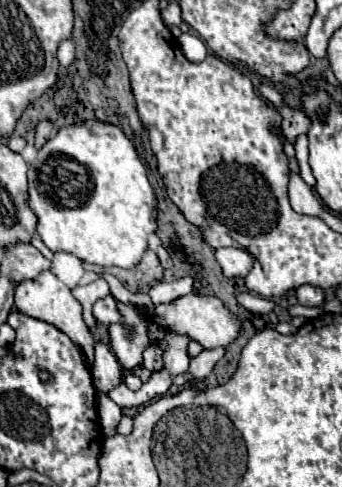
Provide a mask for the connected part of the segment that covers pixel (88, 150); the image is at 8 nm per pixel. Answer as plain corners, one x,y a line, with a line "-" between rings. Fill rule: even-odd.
85,119
61,127
29,165
29,207
37,215
37,233
51,251
67,251
85,263
129,269
147,249
147,237
157,229
157,199
147,181
145,167
125,133
99,119

